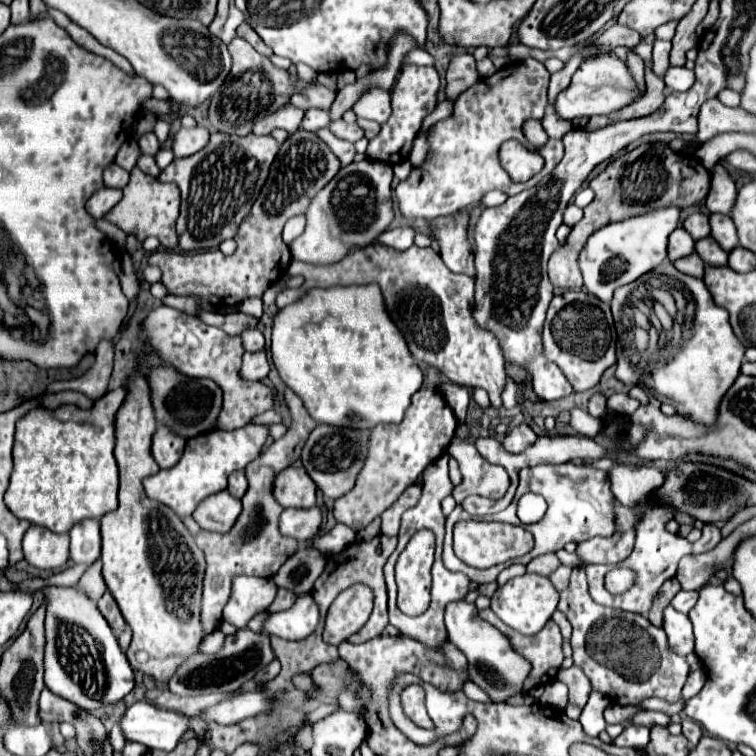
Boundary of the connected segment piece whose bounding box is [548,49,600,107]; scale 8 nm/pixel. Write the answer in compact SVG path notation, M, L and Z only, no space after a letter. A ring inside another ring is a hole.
M590 49L590 51L582 53L582 55L576 55L574 59L570 59L570 61L566 63L566 67L564 67L562 71L558 71L558 73L554 73L554 75L550 77L550 87L548 87L548 103L550 103L550 107L554 107L554 101L556 101L558 93L564 91L564 89L570 85L570 79L572 79L572 75L574 75L574 71L578 69L578 65L580 65L584 59L588 59L588 57L592 57L592 55L598 55L598 53L600 53L598 49Z

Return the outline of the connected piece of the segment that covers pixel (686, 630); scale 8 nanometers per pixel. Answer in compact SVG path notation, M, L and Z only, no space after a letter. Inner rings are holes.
M672 607L664 609L664 627L668 635L668 645L676 655L690 655L694 653L694 633L688 615L674 611Z

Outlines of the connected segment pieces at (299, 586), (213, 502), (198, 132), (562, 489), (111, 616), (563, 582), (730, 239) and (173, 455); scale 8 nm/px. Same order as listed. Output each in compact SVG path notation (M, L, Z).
M298 549L274 575L274 581L278 587L290 589L296 595L308 593L314 585L314 581L324 571L326 557L318 553L316 549Z
M222 491L202 501L200 507L196 507L196 511L192 513L192 517L206 531L228 533L236 523L240 511L242 511L242 503L234 499L228 491Z
M194 127L194 129L180 129L174 139L174 155L176 157L190 157L204 149L208 145L210 133L204 127Z
M564 463L564 465L538 465L538 467L528 467L520 471L520 485L508 509L502 513L484 517L488 521L499 521L505 523L520 523L516 517L516 503L524 493L538 493L546 499L548 511L538 523L524 525L526 531L534 535L534 549L522 557L516 559L516 563L528 563L538 555L544 553L554 553L560 551L566 543L582 543L590 537L612 537L618 531L616 525L616 515L614 515L614 493L610 489L610 479L606 471L594 469L590 465L574 465L574 463Z
M108 591L98 599L98 609L100 609L100 613L106 617L108 625L112 627L112 631L114 631L116 635L120 635L120 633L126 629L126 621L124 621L124 617L122 617L120 609L118 609L118 603L114 601L114 597L112 597Z
M560 565L558 571L550 575L550 581L554 583L554 587L556 587L558 591L564 591L564 589L568 587L568 581L570 581L570 567Z
M710 215L710 229L712 229L710 235L724 251L732 251L738 245L736 227L728 215Z
M160 425L152 437L152 455L160 469L170 469L178 463L184 451L184 439L174 435L168 427Z

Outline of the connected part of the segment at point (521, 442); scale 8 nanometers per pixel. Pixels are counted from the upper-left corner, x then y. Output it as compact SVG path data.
M518 425L510 433L506 433L506 439L502 439L502 447L508 453L518 453L518 451L524 451L526 447L530 447L530 443L534 443L534 439L536 439L536 433L528 425Z

